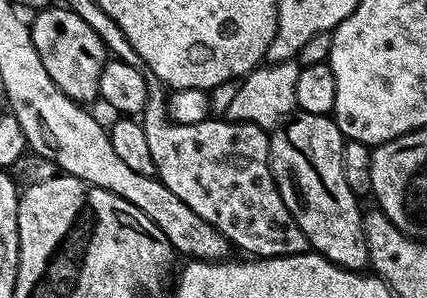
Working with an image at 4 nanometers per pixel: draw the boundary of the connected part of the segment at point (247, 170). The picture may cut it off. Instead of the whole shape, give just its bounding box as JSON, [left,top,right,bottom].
[141,79,309,258]

